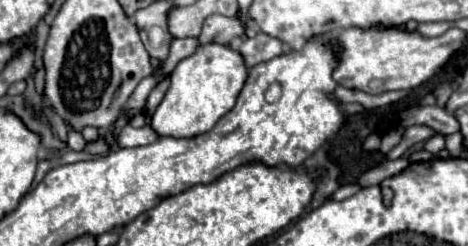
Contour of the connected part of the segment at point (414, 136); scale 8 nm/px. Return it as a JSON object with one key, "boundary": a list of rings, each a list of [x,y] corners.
{"boundary":[[[410,126],[410,128],[406,128],[404,138],[400,140],[400,144],[394,146],[394,148],[386,154],[386,158],[388,158],[388,160],[396,160],[396,158],[400,158],[402,154],[406,154],[410,148],[414,148],[416,144],[422,144],[424,140],[428,140],[428,138],[434,136],[434,134],[436,134],[436,132],[430,130],[430,128],[426,128],[426,126]]]}

